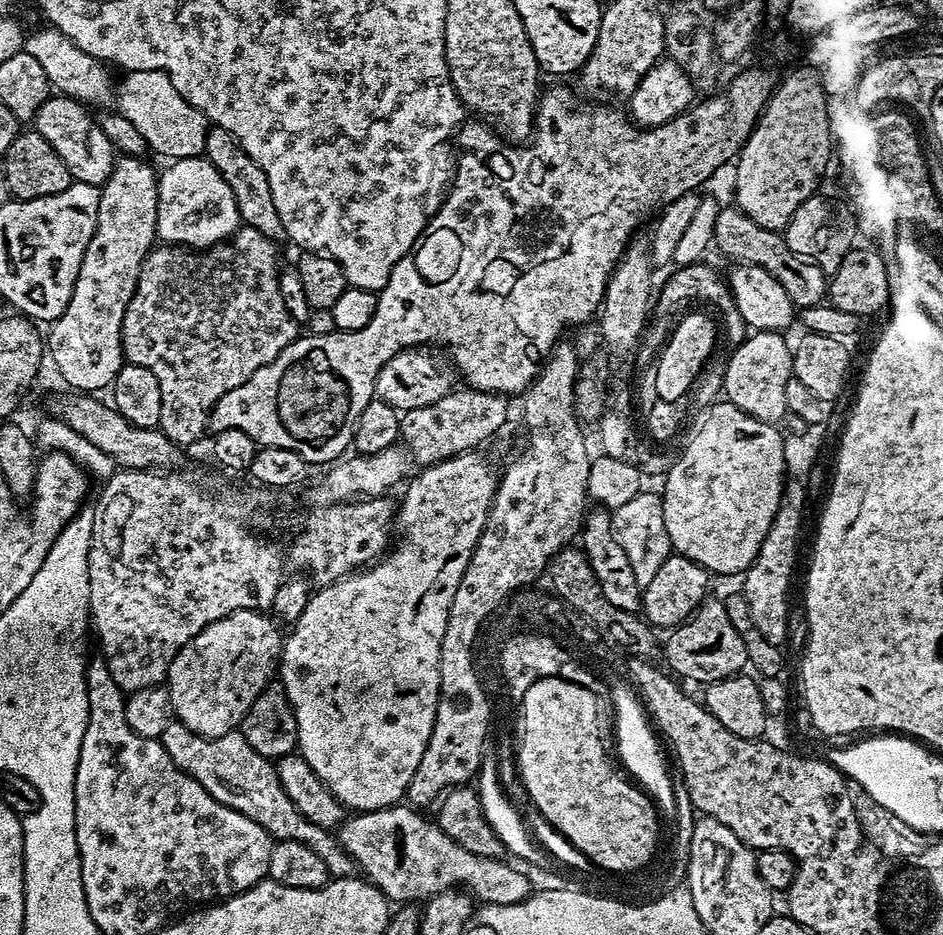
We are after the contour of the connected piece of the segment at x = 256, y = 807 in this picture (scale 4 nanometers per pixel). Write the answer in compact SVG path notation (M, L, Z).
M170 722L166 730L159 736L161 746L168 757L190 778L194 778L222 806L230 810L238 810L238 814L246 814L250 822L258 822L262 830L266 830L273 841L293 840L302 842L302 846L310 846L322 862L326 862L329 877L356 876L358 869L355 862L346 854L339 839L329 829L314 826L302 814L298 814L298 806L286 798L282 790L277 767L269 757L258 754L250 742L238 730L222 734L222 738L206 738L202 734L194 734L184 724Z

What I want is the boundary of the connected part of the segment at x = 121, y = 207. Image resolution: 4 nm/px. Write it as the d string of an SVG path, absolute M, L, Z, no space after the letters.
M124 154L116 161L116 165L112 168L112 173L108 175L108 181L100 188L100 201L98 202L98 218L96 219L96 229L94 234L90 238L90 246L86 246L86 254L82 258L82 266L78 270L78 282L74 286L74 294L70 298L70 306L66 306L66 310L58 319L51 325L52 333L47 333L46 336L46 348L50 353L50 360L56 363L56 372L69 384L69 389L75 390L80 394L96 394L99 393L99 388L107 389L113 382L114 378L118 374L118 370L124 363L124 347L120 344L120 331L122 330L122 318L124 317L124 311L126 306L130 302L130 298L134 294L136 289L136 282L138 280L138 274L140 273L140 263L142 263L145 257L154 246L154 241L157 239L156 234L156 182L158 179L157 169L152 169L146 161L140 160L139 155L136 154Z

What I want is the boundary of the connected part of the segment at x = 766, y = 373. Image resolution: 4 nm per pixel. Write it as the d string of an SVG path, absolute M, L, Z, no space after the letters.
M753 331L743 344L735 347L724 369L723 395L727 403L738 406L746 414L759 420L780 422L786 416L786 382L793 379L793 349L787 348L780 356L772 356L772 348L760 348L760 332Z

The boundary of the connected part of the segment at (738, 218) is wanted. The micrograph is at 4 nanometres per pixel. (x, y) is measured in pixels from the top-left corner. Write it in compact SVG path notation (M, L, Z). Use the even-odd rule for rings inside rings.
M734 206L723 207L716 220L715 247L718 246L722 253L734 258L733 261L762 266L764 270L778 278L785 290L792 290L792 292L794 292L794 282L808 282L806 294L824 298L828 287L825 271L809 261L806 261L806 268L796 268L796 266L794 266L794 270L786 268L786 254L782 254L782 250L778 250L778 246L774 246L783 241L785 241L785 237L781 233L768 231L764 227L758 226L750 217ZM780 262L782 262L782 266L780 266Z

